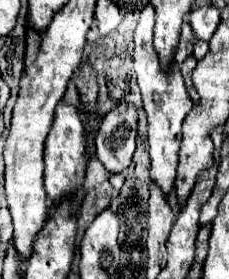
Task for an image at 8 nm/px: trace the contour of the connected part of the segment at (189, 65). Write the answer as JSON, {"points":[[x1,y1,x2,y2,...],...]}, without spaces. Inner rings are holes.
{"points":[[188,56,188,60,182,62,180,72,182,72,182,76,184,76,184,84,186,84,186,88,188,88,190,98,192,98,192,100,198,100,198,92,194,90,194,84,192,84,192,70,194,70,194,66,196,66,196,58,194,58,194,56]]}

